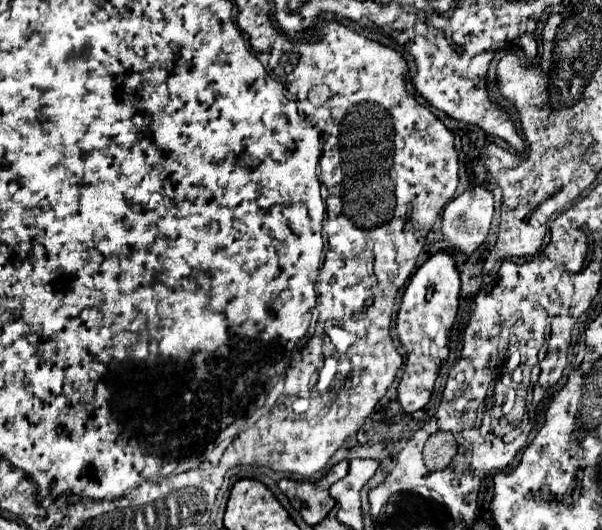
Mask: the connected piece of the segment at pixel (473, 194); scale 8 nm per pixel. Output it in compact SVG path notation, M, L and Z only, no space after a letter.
M474 187L454 197L444 209L442 235L458 251L470 255L484 243L494 215L494 197L484 187Z

